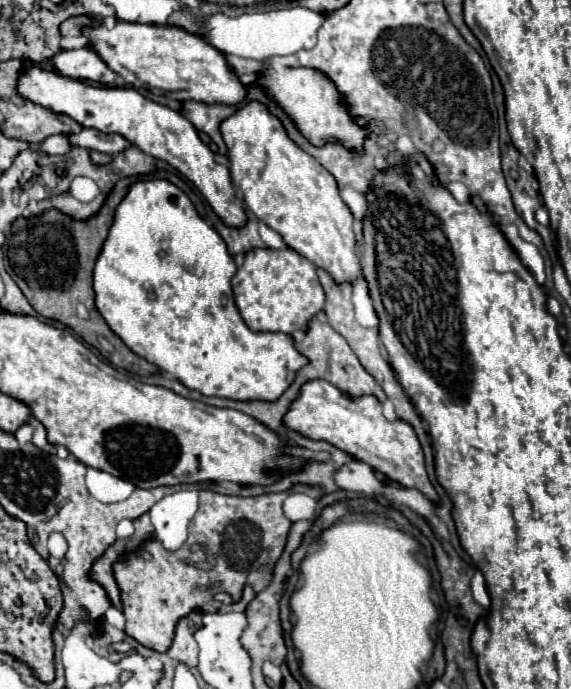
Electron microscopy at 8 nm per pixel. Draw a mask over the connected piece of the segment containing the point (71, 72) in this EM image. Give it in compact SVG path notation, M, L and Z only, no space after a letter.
M89 48L61 50L51 58L51 64L61 76L67 76L67 78L101 82L105 86L111 86L115 80L115 74Z

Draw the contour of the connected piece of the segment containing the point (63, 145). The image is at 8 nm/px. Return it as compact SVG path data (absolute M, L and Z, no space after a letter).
M57 134L57 136L49 136L45 138L43 142L37 144L37 150L39 152L45 152L45 154L65 154L65 150L69 150L69 142L65 142L65 136L63 134Z

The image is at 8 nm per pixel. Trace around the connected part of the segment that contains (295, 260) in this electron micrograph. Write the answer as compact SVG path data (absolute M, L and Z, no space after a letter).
M291 248L249 250L243 264L237 268L231 284L239 314L253 332L291 334L295 330L301 330L323 308L325 302L325 294L315 274L315 266Z

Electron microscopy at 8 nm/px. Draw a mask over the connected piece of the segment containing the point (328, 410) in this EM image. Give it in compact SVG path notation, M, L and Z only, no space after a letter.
M309 380L301 386L299 390L299 396L291 402L289 410L285 412L283 416L283 426L305 436L305 438L311 438L311 440L325 440L329 444L333 444L335 448L351 454L353 458L369 464L373 470L385 474L389 480L405 486L405 488L413 488L413 490L419 490L429 502L433 504L439 504L439 494L437 490L433 488L429 476L427 476L427 470L425 470L425 460L423 460L423 450L421 450L421 444L417 440L417 434L413 430L411 424L407 424L405 420L401 418L395 418L395 420L387 420L381 412L381 402L373 396L373 394L363 394L363 396L347 396L343 392L339 392L333 384L329 384L327 380Z

